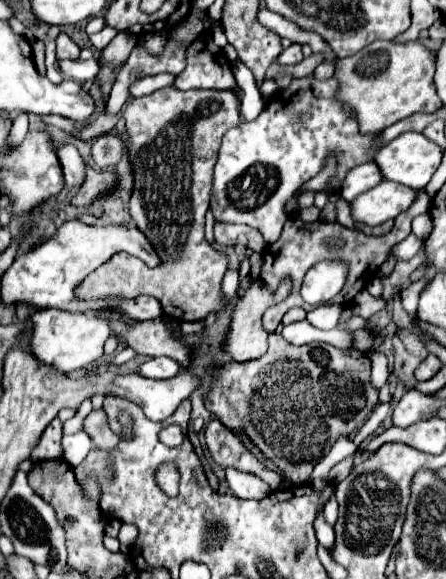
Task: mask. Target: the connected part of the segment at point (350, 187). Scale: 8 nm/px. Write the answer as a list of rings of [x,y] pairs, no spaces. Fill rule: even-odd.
[[[375,162],[359,164],[345,174],[345,180],[341,186],[341,196],[351,202],[355,196],[359,196],[361,192],[367,192],[367,188],[379,184],[381,180],[383,180],[383,176],[379,176],[379,168],[375,168]]]

